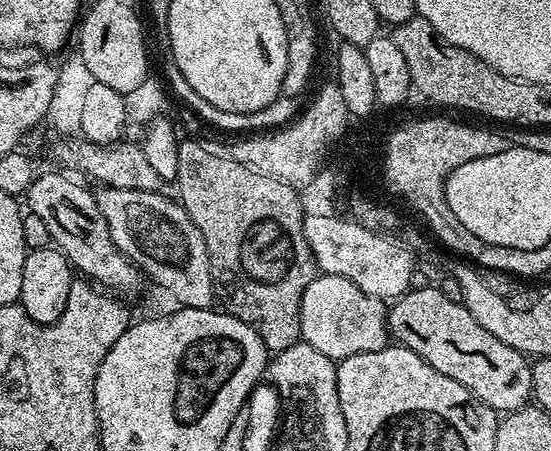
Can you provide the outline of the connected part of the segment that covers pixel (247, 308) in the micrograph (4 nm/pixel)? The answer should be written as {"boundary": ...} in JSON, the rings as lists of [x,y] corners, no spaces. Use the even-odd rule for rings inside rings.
{"boundary":[[[187,139],[181,140],[178,147],[178,175],[174,185],[180,188],[180,204],[190,219],[194,219],[198,231],[202,231],[210,259],[215,300],[219,304],[221,301],[224,304],[221,306],[232,316],[242,319],[242,323],[254,327],[269,354],[275,355],[286,351],[286,347],[294,347],[301,340],[302,295],[318,275],[316,260],[304,234],[306,210],[300,206],[301,194],[286,183],[251,172],[241,163],[230,162],[218,152],[211,153],[207,144],[199,145]]]}

